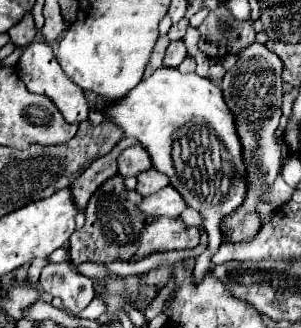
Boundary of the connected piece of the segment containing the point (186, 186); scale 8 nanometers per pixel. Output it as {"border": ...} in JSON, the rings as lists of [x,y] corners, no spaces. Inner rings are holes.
{"border":[[[162,65],[118,101],[104,103],[94,91],[84,91],[84,95],[98,113],[124,131],[124,137],[138,139],[150,153],[154,167],[170,177],[172,185],[186,199],[188,207],[202,213],[202,227],[208,233],[208,247],[197,258],[194,267],[194,281],[200,283],[211,269],[212,255],[222,245],[220,221],[232,213],[240,201],[244,201],[246,185],[240,139],[236,137],[234,117],[226,109],[220,87],[198,73],[180,73],[176,67]],[[174,143],[178,143],[178,149],[174,149]]]}

